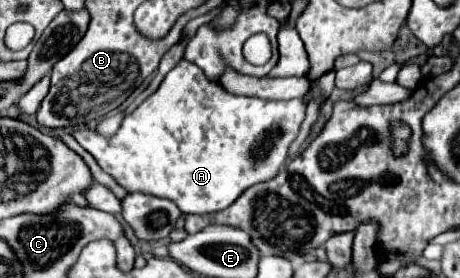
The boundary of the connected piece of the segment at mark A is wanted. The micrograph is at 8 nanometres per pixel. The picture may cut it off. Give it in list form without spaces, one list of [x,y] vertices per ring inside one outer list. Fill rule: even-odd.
[[[185,58],[163,78],[161,86],[123,118],[115,136],[103,138],[93,130],[75,130],[75,140],[111,174],[127,192],[143,192],[167,198],[183,214],[213,214],[231,206],[247,188],[271,180],[287,158],[291,142],[305,120],[305,100],[261,100],[229,94],[219,82],[201,74],[201,68]]]

